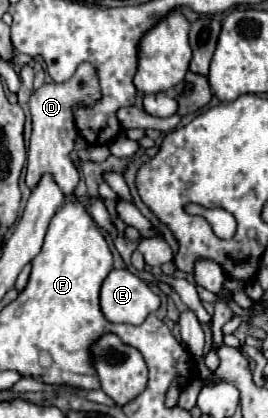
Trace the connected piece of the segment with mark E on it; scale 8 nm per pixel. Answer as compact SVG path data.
M113 269L101 285L101 311L113 323L141 325L161 305L159 295L127 269Z

